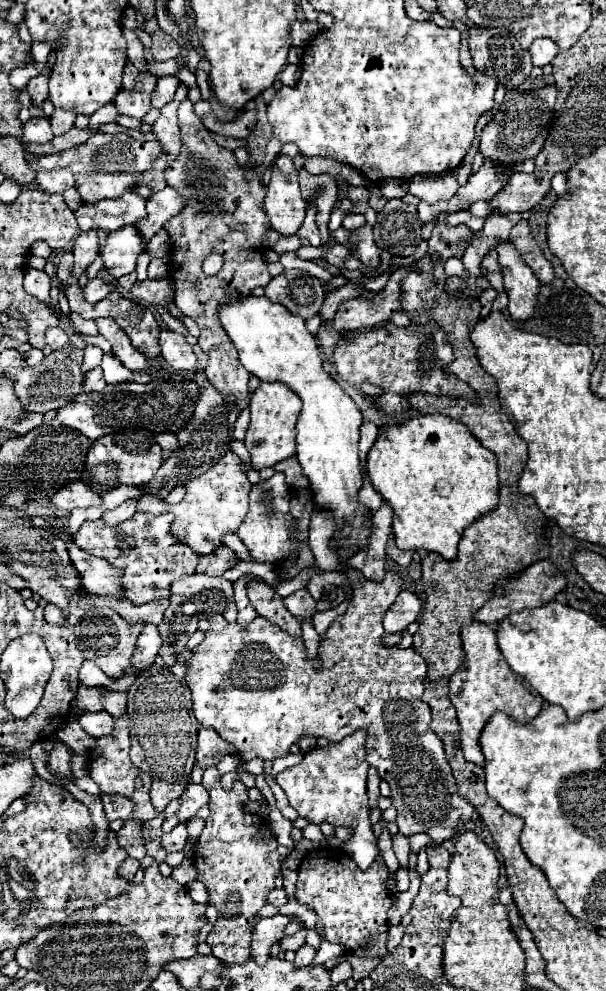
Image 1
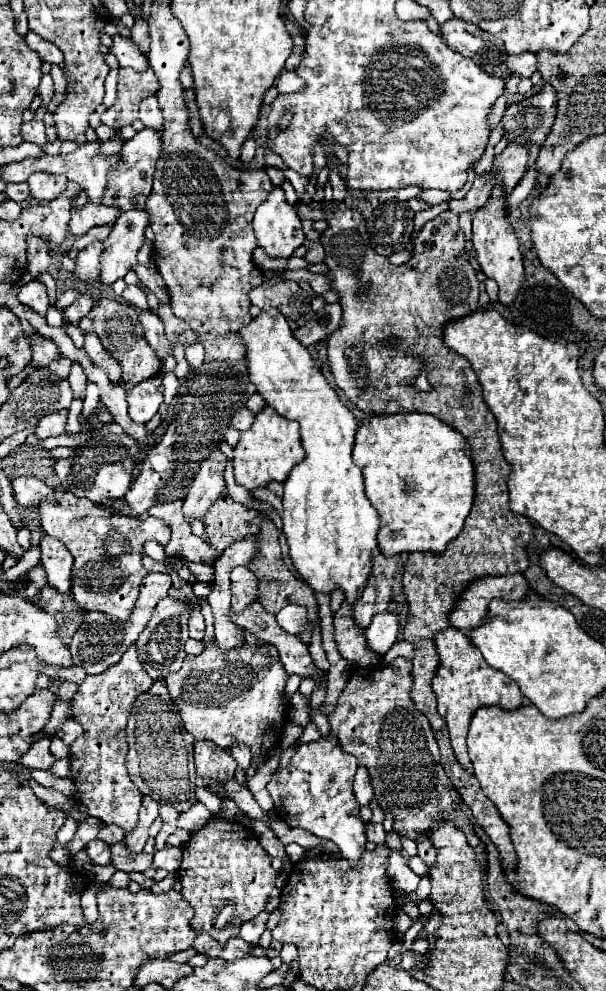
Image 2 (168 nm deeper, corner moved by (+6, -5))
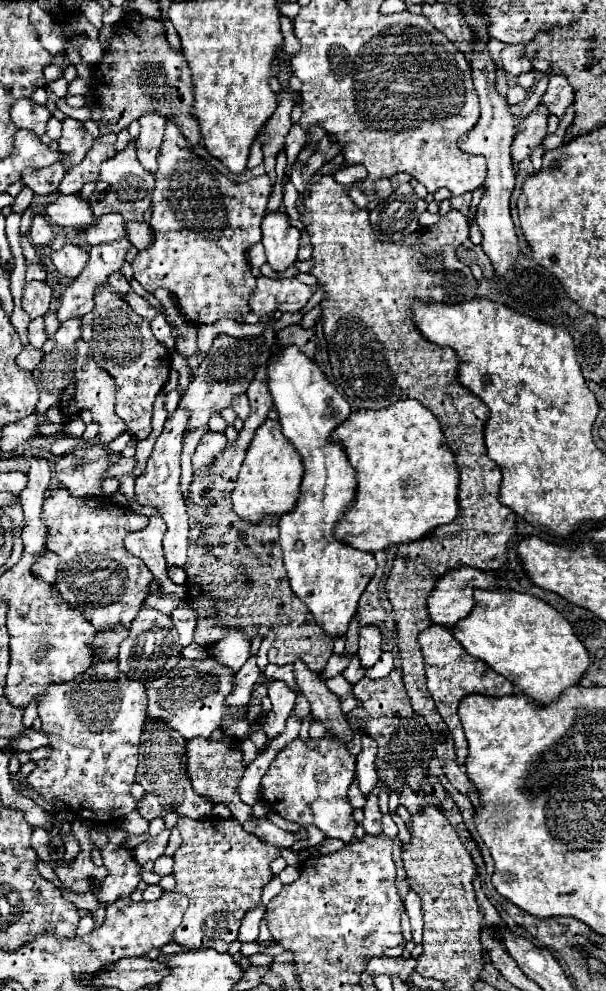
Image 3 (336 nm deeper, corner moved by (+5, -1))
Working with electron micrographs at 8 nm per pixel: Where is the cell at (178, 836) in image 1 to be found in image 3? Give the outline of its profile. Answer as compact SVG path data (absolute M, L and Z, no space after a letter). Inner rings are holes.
M161 856L159 860L155 860L155 866L153 866L153 872L155 872L155 874L167 876L167 874L171 874L171 870L173 870L173 858Z

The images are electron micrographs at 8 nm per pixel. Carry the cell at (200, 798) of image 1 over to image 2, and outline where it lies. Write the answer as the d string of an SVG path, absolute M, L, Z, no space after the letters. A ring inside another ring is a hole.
M164 804L164 806L160 808L160 818L164 820L164 826L162 826L160 834L156 836L156 850L162 848L162 846L166 844L166 838L178 828L176 822L178 822L178 818L180 818L180 812L178 812L176 808L172 808L170 804Z

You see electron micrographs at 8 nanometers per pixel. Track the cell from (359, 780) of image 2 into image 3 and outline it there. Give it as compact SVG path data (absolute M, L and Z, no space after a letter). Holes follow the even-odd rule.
M365 732L361 734L361 746L363 746L363 750L357 756L357 784L359 784L361 792L367 794L379 782L377 768L375 768L377 748L375 748L375 740L371 740L371 736L367 736Z

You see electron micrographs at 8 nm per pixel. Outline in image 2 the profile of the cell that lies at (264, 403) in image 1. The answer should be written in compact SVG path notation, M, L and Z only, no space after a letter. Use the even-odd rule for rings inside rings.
M264 406L260 412L256 412L254 424L250 430L242 432L238 446L234 448L234 476L240 486L246 490L254 490L258 486L266 486L270 480L284 482L290 474L292 466L302 460L304 450L300 444L300 424L294 420L288 420L274 412L274 408Z

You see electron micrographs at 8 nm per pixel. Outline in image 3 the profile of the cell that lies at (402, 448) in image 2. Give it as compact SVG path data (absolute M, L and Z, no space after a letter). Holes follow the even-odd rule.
M403 400L383 410L351 412L349 418L333 430L331 440L343 446L343 450L347 452L347 460L357 474L355 502L337 520L333 530L335 540L363 552L377 552L385 550L387 546L419 540L433 528L449 524L459 514L457 508L459 474L455 468L455 458L451 456L451 450L443 442L439 420L423 404L415 400Z

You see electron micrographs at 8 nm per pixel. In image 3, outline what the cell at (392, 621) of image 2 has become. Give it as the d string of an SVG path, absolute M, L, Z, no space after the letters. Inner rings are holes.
M363 626L359 632L359 652L361 666L371 668L381 658L381 630L375 626Z

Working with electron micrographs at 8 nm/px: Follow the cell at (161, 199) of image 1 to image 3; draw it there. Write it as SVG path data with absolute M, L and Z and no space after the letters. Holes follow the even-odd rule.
M127 236L123 240L115 240L115 244L99 244L91 248L85 270L61 296L61 304L57 308L59 324L69 318L83 318L93 310L93 294L107 282L111 272L121 270L129 248L131 244Z

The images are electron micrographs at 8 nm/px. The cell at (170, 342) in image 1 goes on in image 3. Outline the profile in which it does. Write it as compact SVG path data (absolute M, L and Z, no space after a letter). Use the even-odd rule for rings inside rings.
M127 292L125 296L125 302L139 314L139 316L143 316L143 318L147 318L147 320L153 320L155 316L157 316L157 310L143 298L143 296L139 296L139 294L135 294L135 292Z

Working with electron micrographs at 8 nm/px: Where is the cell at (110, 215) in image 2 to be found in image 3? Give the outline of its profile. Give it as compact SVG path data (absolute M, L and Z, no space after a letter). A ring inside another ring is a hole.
M57 196L55 202L45 206L45 216L51 224L71 228L87 228L95 222L91 218L91 206L79 196Z

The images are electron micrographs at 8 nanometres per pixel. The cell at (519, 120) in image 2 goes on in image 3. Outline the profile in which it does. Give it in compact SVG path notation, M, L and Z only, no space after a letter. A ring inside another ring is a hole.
M557 74L557 76L549 76L549 88L547 92L543 94L541 102L547 104L549 112L555 114L555 116L563 116L567 106L573 104L573 98L575 98L575 90L571 88L567 76L563 74Z

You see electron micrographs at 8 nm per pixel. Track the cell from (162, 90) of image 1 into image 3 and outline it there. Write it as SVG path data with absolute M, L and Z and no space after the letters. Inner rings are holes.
M147 112L139 118L141 124L141 134L137 140L137 158L141 162L141 166L155 174L157 172L157 152L163 140L163 132L165 132L165 118L163 116L153 116L155 112Z

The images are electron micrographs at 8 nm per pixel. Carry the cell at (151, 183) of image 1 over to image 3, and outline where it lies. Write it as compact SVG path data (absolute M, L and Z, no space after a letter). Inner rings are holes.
M127 146L113 160L107 160L101 164L101 172L95 182L95 192L89 198L93 216L101 218L103 214L119 212L125 218L125 222L143 220L143 212L151 206L153 188L155 188L155 178L139 164L135 156L135 146Z

